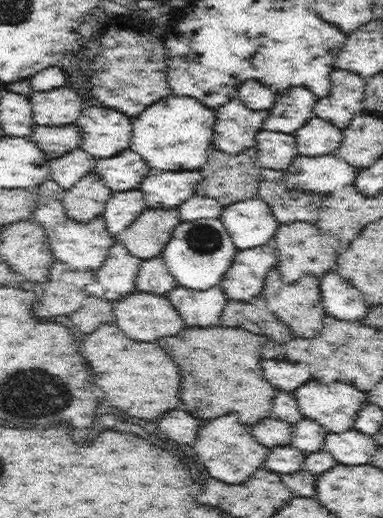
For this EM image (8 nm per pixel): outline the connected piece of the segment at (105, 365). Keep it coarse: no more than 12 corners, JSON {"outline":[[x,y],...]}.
{"outline":[[102,324],[84,346],[106,400],[146,422],[178,410],[180,368]]}

